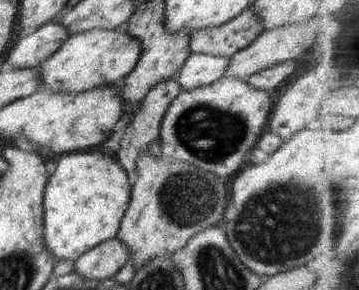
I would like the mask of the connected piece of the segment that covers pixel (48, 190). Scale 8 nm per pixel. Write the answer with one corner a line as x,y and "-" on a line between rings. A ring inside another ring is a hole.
69,152
57,161
55,172
48,177
43,200
43,236
47,250
59,260
77,260
107,239
117,238
122,217
131,197
132,176
122,165
102,152

